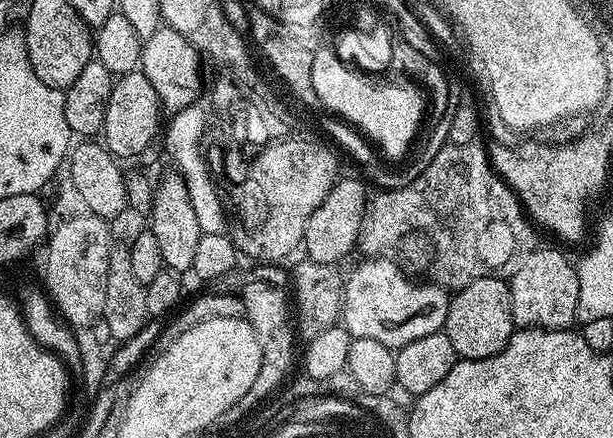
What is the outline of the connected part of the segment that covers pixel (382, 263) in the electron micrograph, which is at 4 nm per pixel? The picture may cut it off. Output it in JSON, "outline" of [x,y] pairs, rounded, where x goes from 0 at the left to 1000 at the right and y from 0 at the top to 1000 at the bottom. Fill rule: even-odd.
{"outline":[[[595,587],[566,628],[561,646],[561,694],[558,701],[558,742],[576,772],[617,776],[617,785],[630,785],[651,795],[675,776],[688,776],[688,767],[716,763],[724,751],[728,712],[734,687],[732,664],[721,653],[687,648],[661,626],[646,600],[628,589]]]}

